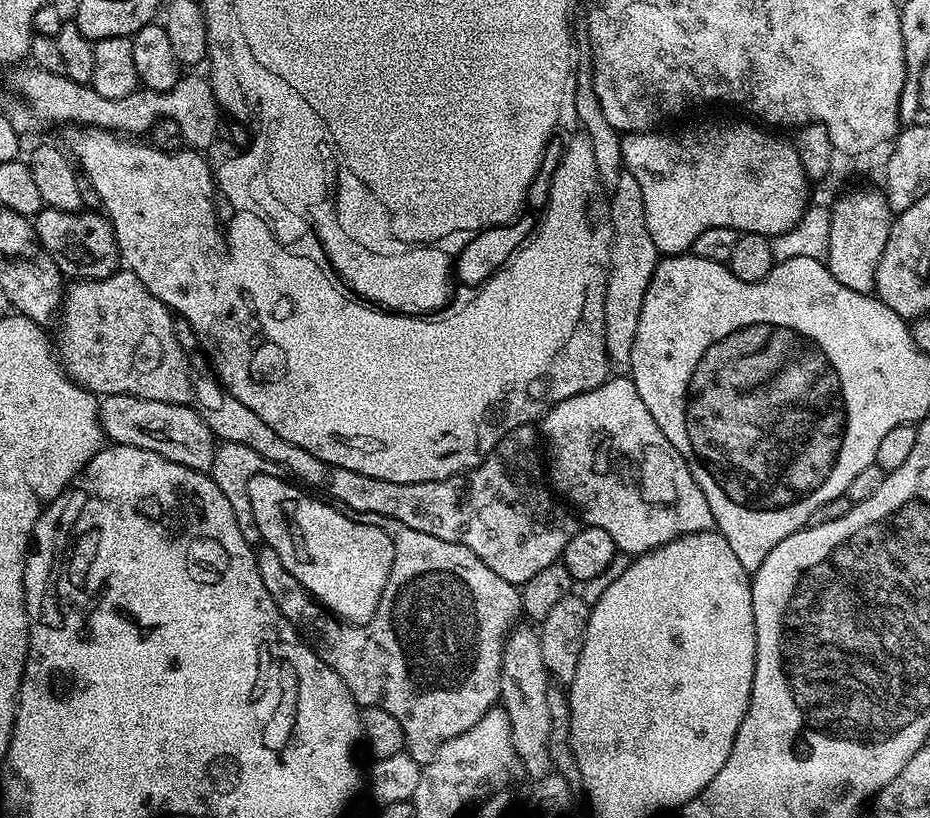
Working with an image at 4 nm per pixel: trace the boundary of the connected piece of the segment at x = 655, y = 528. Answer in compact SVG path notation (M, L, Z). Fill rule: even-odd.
M613 375L602 386L574 394L574 398L566 398L547 409L539 421L538 432L543 443L544 440L548 443L546 476L557 497L567 501L587 527L606 530L621 553L635 558L680 536L713 527L706 494L694 482L682 454L670 446L670 438L662 434L658 422L646 410L638 386L627 375Z

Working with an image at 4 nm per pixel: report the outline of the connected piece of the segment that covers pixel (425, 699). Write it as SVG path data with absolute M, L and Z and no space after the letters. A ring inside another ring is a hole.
M382 518L380 525L385 534L394 542L394 566L390 570L390 578L382 590L378 610L374 610L374 618L370 618L370 622L365 624L345 626L324 605L316 603L312 599L312 595L293 576L285 573L278 554L274 554L272 548L261 547L262 550L259 549L256 552L256 560L260 563L260 573L263 581L266 582L266 590L270 590L270 598L274 598L278 610L282 610L282 614L288 619L289 625L295 628L297 633L302 634L308 647L318 654L321 665L326 668L333 668L336 676L342 678L342 682L346 682L346 686L352 697L356 699L357 705L378 706L382 710L394 714L394 718L398 718L398 722L402 722L404 747L408 756L414 758L416 764L423 766L432 761L434 754L442 745L450 742L450 738L470 730L470 726L474 726L474 722L478 722L478 718L482 718L482 714L486 714L490 709L497 707L500 698L504 642L508 639L510 629L519 621L516 619L521 619L522 616L520 588L515 584L506 582L506 578L498 578L498 574L494 574L494 570L490 570L490 566L486 566L486 562L482 562L482 558L478 558L478 554L466 550L466 546L454 542L442 542L442 538L434 538L434 534L422 534L422 530L410 530L410 526L402 526L402 522L398 522L394 518Z

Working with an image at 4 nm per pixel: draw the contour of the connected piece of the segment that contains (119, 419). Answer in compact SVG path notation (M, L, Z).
M105 396L99 405L100 428L111 443L138 446L138 450L162 454L162 458L178 462L178 466L186 466L195 472L211 473L218 441L195 407L154 402L137 396Z

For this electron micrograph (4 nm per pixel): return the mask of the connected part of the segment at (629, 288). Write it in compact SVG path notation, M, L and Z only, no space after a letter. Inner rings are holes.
M627 170L620 173L618 186L610 194L612 206L612 269L606 286L606 350L613 365L631 365L638 318L642 314L642 298L650 286L650 278L658 263L658 253L650 230L646 230L646 214L642 206L642 190L638 178Z

